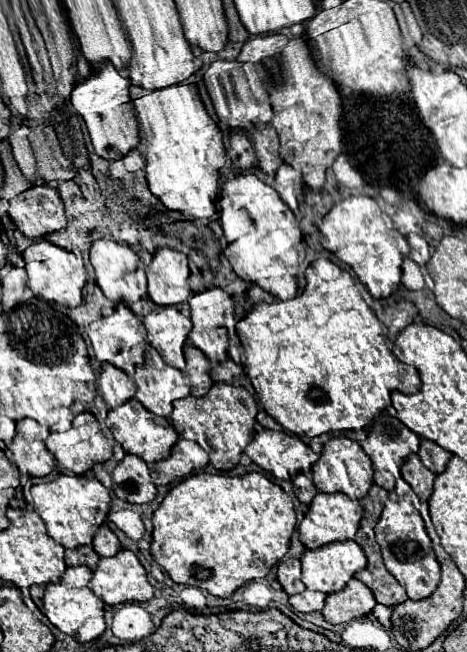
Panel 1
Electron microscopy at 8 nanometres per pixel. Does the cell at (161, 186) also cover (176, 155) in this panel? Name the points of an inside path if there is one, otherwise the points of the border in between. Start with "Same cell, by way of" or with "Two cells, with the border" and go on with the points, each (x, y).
Same cell, by way of (164, 171)

